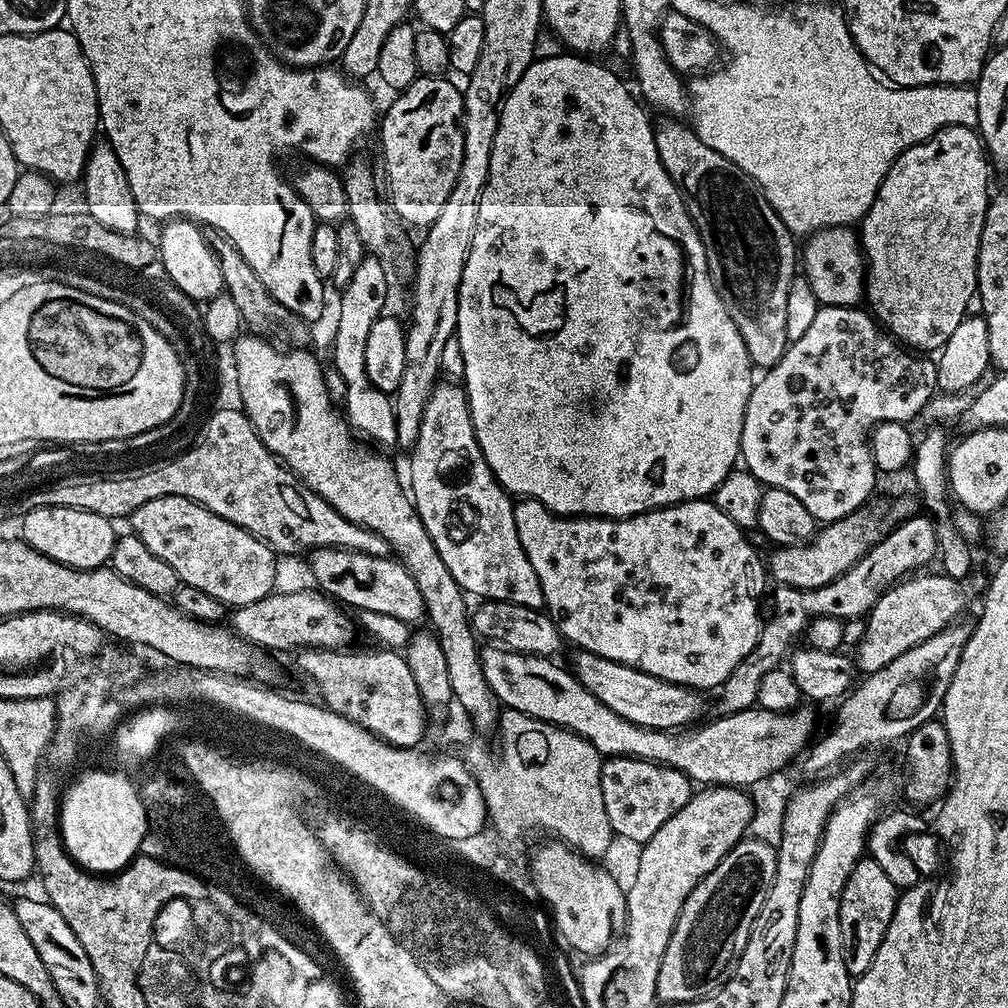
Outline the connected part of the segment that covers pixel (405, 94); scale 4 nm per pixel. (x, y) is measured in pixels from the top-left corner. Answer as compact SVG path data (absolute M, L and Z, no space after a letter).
M417 75L413 84L397 96L378 124L384 172L392 195L390 208L406 223L427 230L450 198L458 170L462 170L464 93L444 76Z

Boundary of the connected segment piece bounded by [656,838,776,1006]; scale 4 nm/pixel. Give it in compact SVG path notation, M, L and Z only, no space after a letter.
M745 838L739 840L724 855L722 862L718 862L718 866L714 866L714 870L710 870L710 874L706 874L706 878L702 878L698 886L694 886L694 890L690 890L690 894L684 899L678 922L662 958L662 966L658 970L657 1001L673 1000L673 1005L679 1006L682 1002L713 996L724 987L738 966L742 950L746 950L750 926L754 918L758 918L758 910L762 910L762 902L768 897L775 873L776 848L766 841Z

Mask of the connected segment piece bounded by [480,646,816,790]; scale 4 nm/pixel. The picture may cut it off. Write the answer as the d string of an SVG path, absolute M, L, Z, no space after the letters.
M488 646L488 649L483 649L480 661L486 682L490 682L490 690L494 690L505 709L513 708L524 718L565 728L575 736L589 740L601 757L633 756L664 764L678 769L683 776L700 786L727 786L744 790L767 775L783 772L788 763L791 765L809 747L813 739L812 731L816 728L816 716L805 706L786 712L771 712L753 706L729 716L717 715L710 724L706 722L689 730L663 732L634 726L626 722L626 718L618 718L618 714L614 714L610 706L602 706L602 702L598 702L598 698L594 698L594 694L590 694L590 690L586 690L586 686L582 686L565 665L563 668L555 664L555 659Z

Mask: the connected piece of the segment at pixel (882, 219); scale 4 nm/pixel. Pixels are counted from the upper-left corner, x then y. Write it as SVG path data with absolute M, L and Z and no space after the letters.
M957 124L949 128L944 128L940 132L935 132L923 144L910 146L910 150L906 150L897 158L894 166L890 166L890 170L886 174L886 178L882 182L882 186L878 190L874 202L870 206L870 210L864 215L864 219L859 221L858 235L860 238L860 247L864 249L864 258L866 261L866 304L869 304L867 307L870 309L871 315L901 345L907 346L909 349L919 350L924 354L935 353L937 350L943 348L946 338L950 338L950 334L954 334L954 329L958 326L958 322L962 322L965 316L969 315L970 308L968 308L968 303L971 300L973 303L976 296L978 246L982 238L982 226L986 218L988 197L990 195L990 187L988 188L988 168L990 169L990 161L984 150L984 142L980 139L979 131L976 128L967 128L966 126L958 126Z

